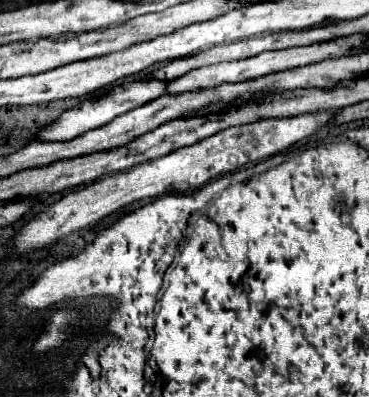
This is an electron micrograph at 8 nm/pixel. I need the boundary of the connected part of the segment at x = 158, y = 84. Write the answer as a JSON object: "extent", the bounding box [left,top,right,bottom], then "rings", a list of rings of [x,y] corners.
{"extent":[37,77,171,141],"rings":[[[149,77],[119,83],[119,85],[111,87],[111,91],[107,95],[103,95],[99,99],[93,99],[93,101],[83,101],[81,105],[77,105],[73,109],[67,109],[57,121],[47,125],[37,135],[37,139],[41,139],[41,141],[69,141],[69,139],[75,139],[75,137],[79,137],[79,135],[83,135],[83,133],[87,133],[91,129],[107,125],[115,117],[119,117],[119,115],[123,115],[123,113],[127,113],[127,111],[131,111],[131,109],[135,109],[135,107],[139,107],[139,105],[143,105],[147,101],[153,101],[153,99],[157,99],[161,95],[165,95],[169,83],[171,81],[167,81],[167,79],[149,79]]]}

